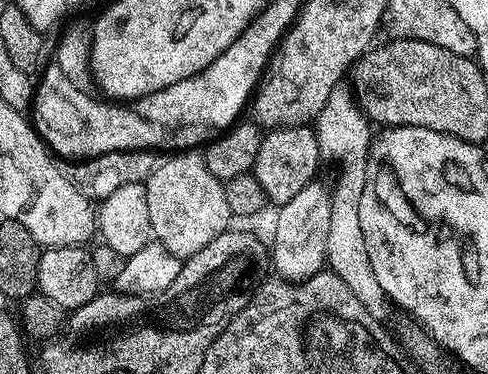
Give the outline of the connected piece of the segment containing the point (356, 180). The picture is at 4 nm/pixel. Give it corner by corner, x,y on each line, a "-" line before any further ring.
339,87
331,94
329,101
325,101
325,109
321,109
313,126
319,139
320,156
324,160
341,159
344,171
339,179
339,187
334,188
331,200
326,266
337,277
341,277
341,281
345,281
349,289
353,289
353,297
361,301
369,317
373,317
378,323
386,324
391,311
393,312
393,304
381,289
381,285
377,285
377,277
373,277
373,265
369,265
369,249
365,249
365,236
361,233
359,212
361,193
367,184
367,160
373,142
372,124
359,110
348,92

